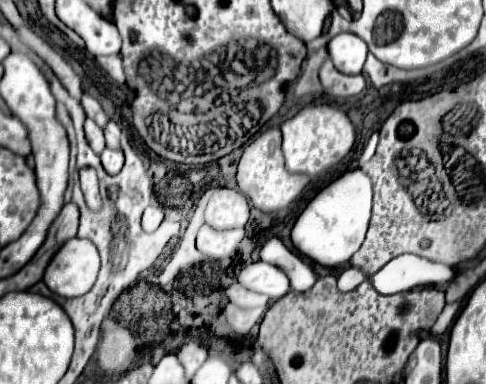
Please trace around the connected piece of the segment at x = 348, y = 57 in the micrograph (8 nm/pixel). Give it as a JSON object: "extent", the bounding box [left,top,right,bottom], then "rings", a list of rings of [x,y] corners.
{"extent":[328,32,368,74],"rings":[[[340,32],[338,36],[334,36],[328,42],[328,52],[330,58],[334,62],[334,66],[344,72],[344,74],[360,74],[368,48],[362,42],[362,38],[358,38],[352,32]]]}

